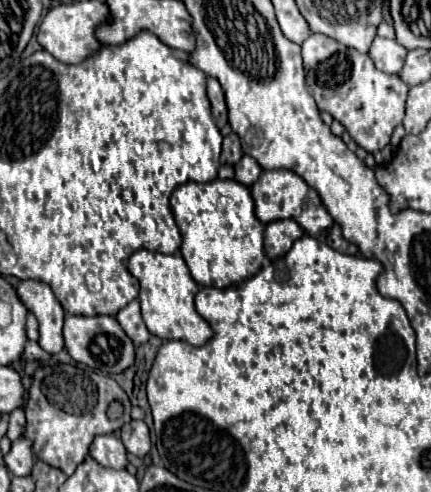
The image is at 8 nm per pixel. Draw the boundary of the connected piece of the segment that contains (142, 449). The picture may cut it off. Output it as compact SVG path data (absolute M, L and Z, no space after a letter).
M131 420L121 428L121 442L125 444L127 452L143 458L151 450L149 428L143 420Z

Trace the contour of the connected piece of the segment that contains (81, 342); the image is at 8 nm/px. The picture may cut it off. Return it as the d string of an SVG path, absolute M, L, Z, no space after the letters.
M65 316L65 348L69 356L91 368L99 368L105 374L121 374L135 362L135 346L129 336L123 332L119 322L113 316Z

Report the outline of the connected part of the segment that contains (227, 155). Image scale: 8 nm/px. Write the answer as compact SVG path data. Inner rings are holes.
M235 133L225 136L222 143L220 155L221 165L235 165L243 156L243 151L239 137Z

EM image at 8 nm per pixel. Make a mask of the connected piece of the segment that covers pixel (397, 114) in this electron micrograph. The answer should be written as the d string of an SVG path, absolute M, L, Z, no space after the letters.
M311 34L301 48L307 90L315 98L317 108L339 120L351 138L367 152L373 154L385 148L395 126L403 120L409 86L399 76L377 70L369 54L347 48L329 36Z

